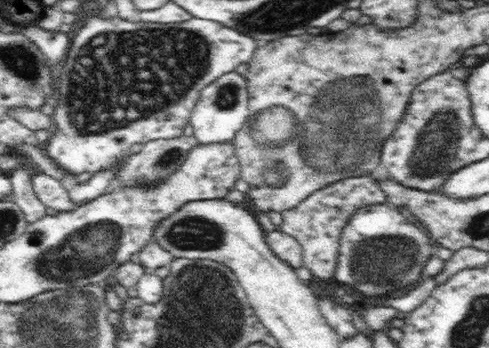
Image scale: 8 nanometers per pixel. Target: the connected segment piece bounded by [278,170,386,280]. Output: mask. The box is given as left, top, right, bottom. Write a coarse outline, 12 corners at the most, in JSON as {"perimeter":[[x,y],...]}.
{"perimeter":[[374,176],[342,179],[281,212],[303,266],[332,278],[343,228],[386,203]]}

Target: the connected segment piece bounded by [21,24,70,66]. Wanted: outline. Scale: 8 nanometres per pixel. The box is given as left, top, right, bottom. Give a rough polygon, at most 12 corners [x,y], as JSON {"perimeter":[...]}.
{"perimeter":[[33,24],[21,32],[40,44],[50,66],[58,64],[70,48],[61,31],[46,31]]}

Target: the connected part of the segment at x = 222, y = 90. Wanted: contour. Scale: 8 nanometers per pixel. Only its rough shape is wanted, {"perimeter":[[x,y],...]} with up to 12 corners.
{"perimeter":[[248,78],[201,90],[189,118],[198,143],[233,140],[254,118]]}

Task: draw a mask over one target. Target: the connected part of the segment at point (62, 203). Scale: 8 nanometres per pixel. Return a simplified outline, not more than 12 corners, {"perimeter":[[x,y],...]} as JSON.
{"perimeter":[[36,174],[31,183],[48,207],[70,212],[75,207],[58,179]]}

